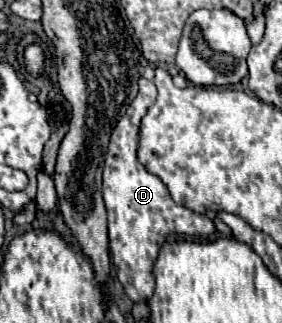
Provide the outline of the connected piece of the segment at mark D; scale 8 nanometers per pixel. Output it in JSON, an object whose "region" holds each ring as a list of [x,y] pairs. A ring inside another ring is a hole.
{"region":[[[138,80],[138,96],[126,110],[126,114],[116,124],[108,152],[104,156],[104,182],[102,196],[108,210],[108,230],[110,230],[110,254],[118,274],[120,284],[132,302],[146,302],[154,292],[154,274],[152,266],[158,256],[160,246],[164,244],[164,236],[168,234],[188,234],[188,236],[210,236],[214,232],[214,224],[208,216],[196,214],[186,206],[176,204],[170,198],[164,182],[150,174],[138,162],[138,132],[140,120],[148,112],[148,108],[156,102],[156,86],[152,80]]]}

